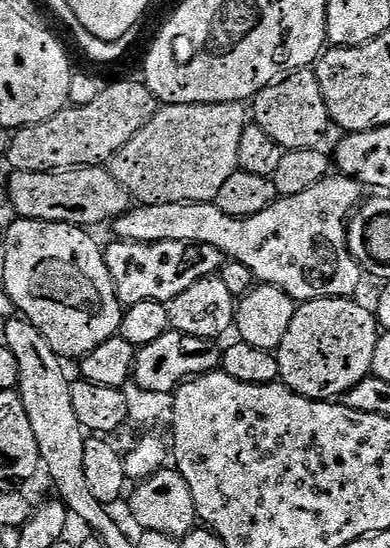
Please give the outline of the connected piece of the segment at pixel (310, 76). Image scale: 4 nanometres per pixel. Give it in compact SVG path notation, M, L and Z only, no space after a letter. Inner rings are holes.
M313 69L290 71L253 96L251 119L267 137L272 137L285 151L298 151L304 147L317 147L325 130L331 127L327 105L323 101L323 89L319 89L317 72Z

